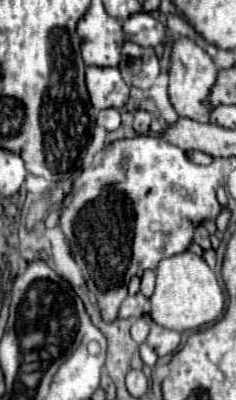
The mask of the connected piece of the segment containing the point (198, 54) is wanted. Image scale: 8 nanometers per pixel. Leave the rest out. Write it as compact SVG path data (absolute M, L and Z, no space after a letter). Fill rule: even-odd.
M182 37L174 43L172 61L170 61L168 97L170 97L174 111L180 117L188 117L198 123L210 123L210 111L212 111L210 93L212 93L212 87L216 85L216 79L218 79L218 69L214 65L214 61L210 59L210 55L202 47L198 47L188 37Z

